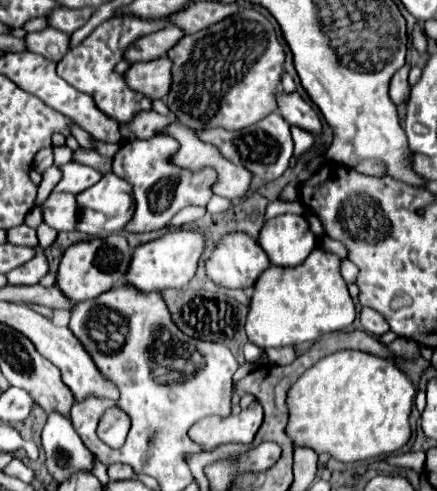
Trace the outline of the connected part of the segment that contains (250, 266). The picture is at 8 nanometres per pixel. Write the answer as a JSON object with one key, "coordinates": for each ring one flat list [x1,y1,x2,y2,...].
{"coordinates":[[229,232,215,242,215,248,213,248,209,260,205,262,205,272,211,282,215,282,223,288,249,288,255,284,259,274,265,272,269,266,271,266,271,262,255,238,251,238,245,232]]}

